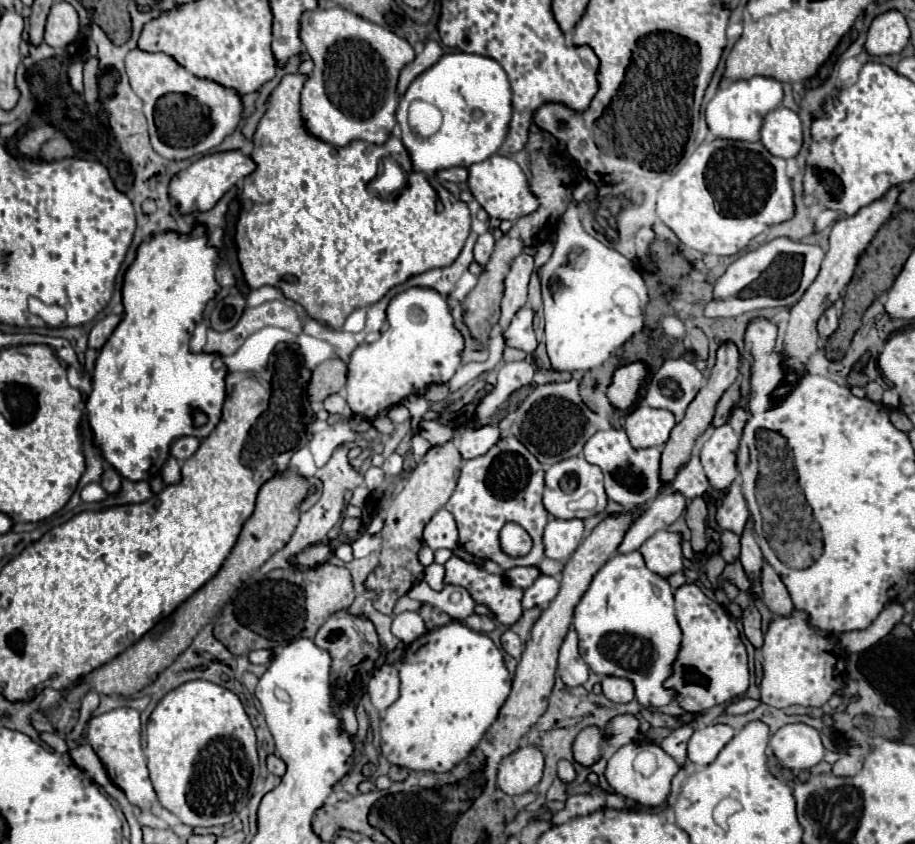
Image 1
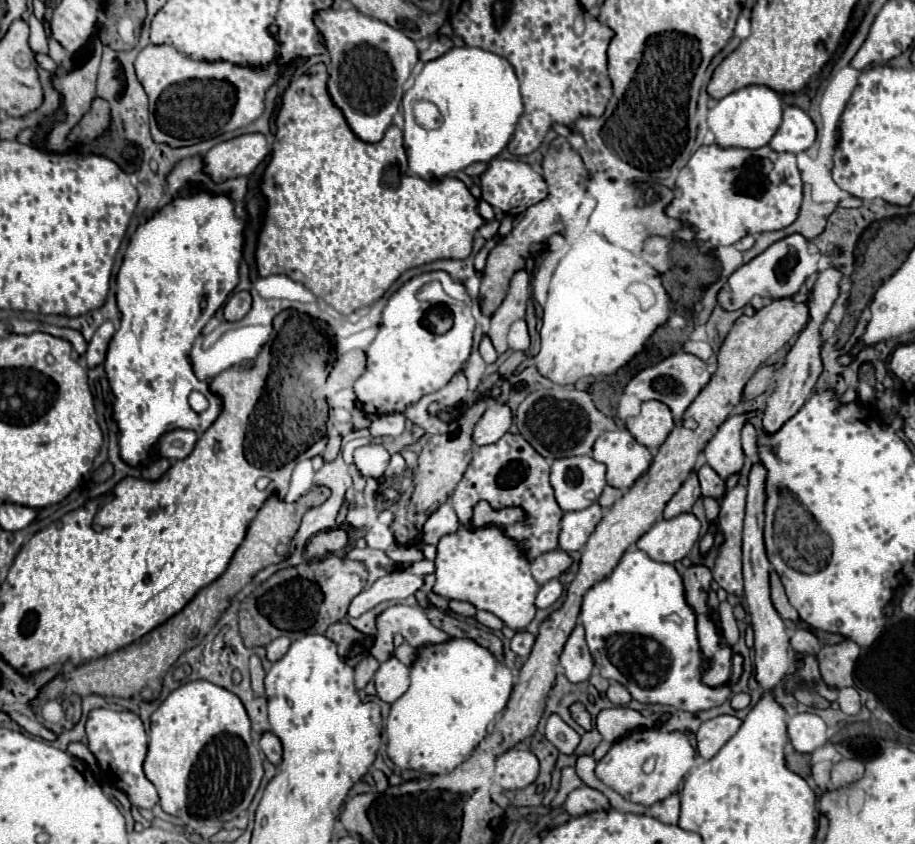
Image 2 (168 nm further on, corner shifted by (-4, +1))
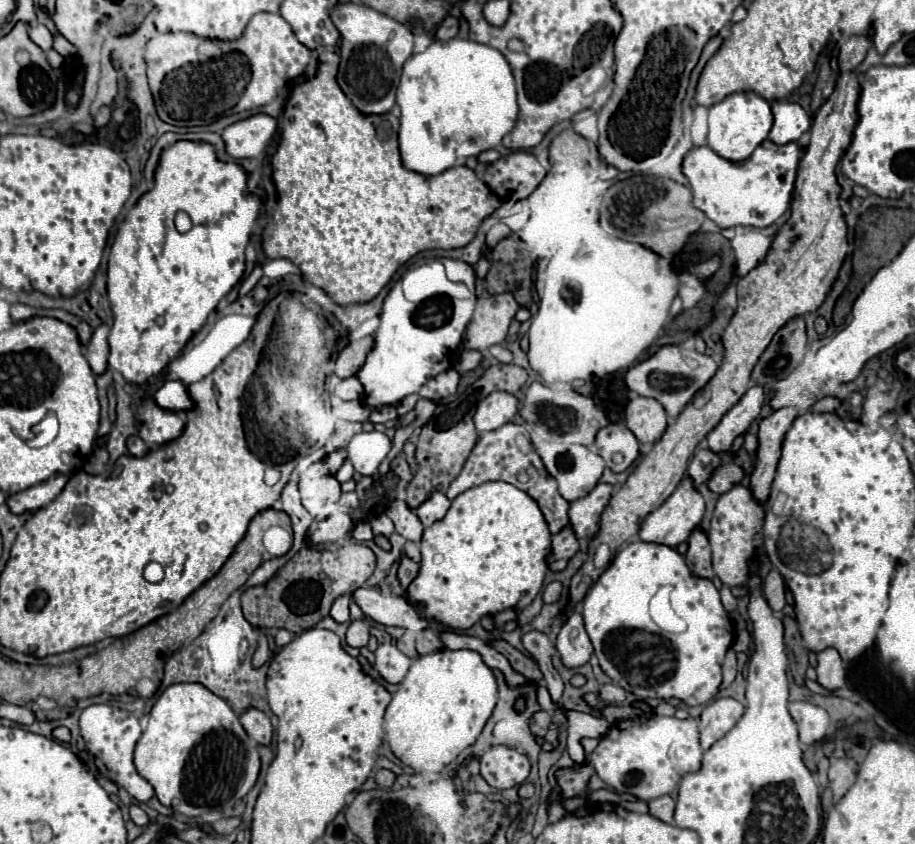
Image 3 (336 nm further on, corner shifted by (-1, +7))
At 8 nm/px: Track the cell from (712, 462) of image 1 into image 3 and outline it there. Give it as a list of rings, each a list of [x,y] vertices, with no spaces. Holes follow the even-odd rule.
[[[754,386],[750,388],[742,400],[732,406],[724,418],[720,420],[720,424],[708,434],[708,448],[714,454],[724,454],[730,450],[732,442],[736,440],[736,436],[744,434],[748,430],[748,426],[752,424],[754,418],[758,418],[760,408],[764,402],[764,390],[762,386]]]

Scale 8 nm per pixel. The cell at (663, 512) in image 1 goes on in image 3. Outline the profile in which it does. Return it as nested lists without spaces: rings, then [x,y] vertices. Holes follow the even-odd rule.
[[[698,450],[694,454],[694,458],[690,460],[690,466],[688,466],[688,478],[692,478],[694,486],[698,488],[700,484],[706,484],[710,474],[714,472],[714,468],[720,464],[720,456],[718,454],[712,454],[712,450]]]

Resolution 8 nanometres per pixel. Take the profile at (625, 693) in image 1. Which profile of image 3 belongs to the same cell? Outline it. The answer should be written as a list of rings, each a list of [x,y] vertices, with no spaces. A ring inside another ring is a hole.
[[[604,684],[604,686],[600,686],[600,698],[606,704],[620,704],[626,698],[626,692],[618,684]]]

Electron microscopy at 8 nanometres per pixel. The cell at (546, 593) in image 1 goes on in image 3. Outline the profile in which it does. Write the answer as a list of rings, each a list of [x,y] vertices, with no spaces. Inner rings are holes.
[[[550,582],[550,584],[544,588],[544,592],[542,592],[542,600],[544,600],[546,604],[556,602],[556,600],[560,598],[560,590],[562,590],[562,584],[560,584],[560,582]]]

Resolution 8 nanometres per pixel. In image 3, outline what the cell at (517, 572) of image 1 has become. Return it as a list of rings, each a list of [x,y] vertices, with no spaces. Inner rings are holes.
[[[566,526],[564,530],[560,530],[560,534],[552,536],[552,544],[550,544],[550,552],[546,556],[546,564],[552,572],[560,572],[566,568],[566,564],[570,562],[570,558],[578,552],[578,540],[572,534],[570,526]]]

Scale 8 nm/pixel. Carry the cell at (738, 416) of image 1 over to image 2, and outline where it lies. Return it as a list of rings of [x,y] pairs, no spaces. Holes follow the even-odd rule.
[[[745,424],[741,430],[741,440],[743,440],[743,452],[749,458],[757,458],[757,430],[751,424]]]

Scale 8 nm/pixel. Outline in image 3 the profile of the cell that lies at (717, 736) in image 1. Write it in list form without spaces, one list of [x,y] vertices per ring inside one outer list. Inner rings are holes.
[[[718,698],[710,702],[700,718],[700,746],[708,750],[716,740],[720,740],[744,714],[744,706],[734,698]]]

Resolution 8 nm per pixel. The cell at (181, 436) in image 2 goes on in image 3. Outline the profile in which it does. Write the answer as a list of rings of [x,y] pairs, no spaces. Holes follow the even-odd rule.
[[[142,400],[136,408],[138,436],[148,444],[164,446],[184,432],[184,418],[180,414],[160,410],[152,400]]]

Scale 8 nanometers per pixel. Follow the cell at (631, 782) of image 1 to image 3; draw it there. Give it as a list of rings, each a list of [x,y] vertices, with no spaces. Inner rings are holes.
[[[674,716],[634,718],[614,724],[588,756],[596,774],[616,792],[630,792],[648,802],[670,794],[684,774],[700,768],[702,748],[696,718],[676,720]]]

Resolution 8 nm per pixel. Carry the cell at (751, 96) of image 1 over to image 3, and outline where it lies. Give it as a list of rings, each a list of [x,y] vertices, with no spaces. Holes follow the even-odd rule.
[[[734,92],[724,100],[712,104],[708,110],[708,146],[716,150],[716,154],[720,154],[722,158],[744,162],[744,158],[748,158],[754,148],[762,140],[766,140],[772,124],[774,116],[768,100],[764,100],[756,92]]]

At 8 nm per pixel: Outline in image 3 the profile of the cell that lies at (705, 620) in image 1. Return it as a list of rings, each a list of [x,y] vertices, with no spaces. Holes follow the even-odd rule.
[[[696,528],[692,532],[692,536],[688,538],[688,552],[686,552],[686,564],[688,568],[700,576],[700,578],[708,578],[712,580],[714,572],[712,572],[712,558],[710,558],[710,544],[706,534]]]

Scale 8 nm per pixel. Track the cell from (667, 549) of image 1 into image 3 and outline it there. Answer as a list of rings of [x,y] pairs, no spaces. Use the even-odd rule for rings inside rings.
[[[684,478],[682,484],[674,490],[674,494],[660,508],[656,508],[652,514],[648,514],[648,518],[640,526],[638,536],[642,542],[654,542],[654,544],[664,544],[664,546],[676,548],[678,544],[686,542],[688,536],[700,526],[702,516],[704,516],[704,498],[692,486],[692,482],[688,482],[688,478]]]

